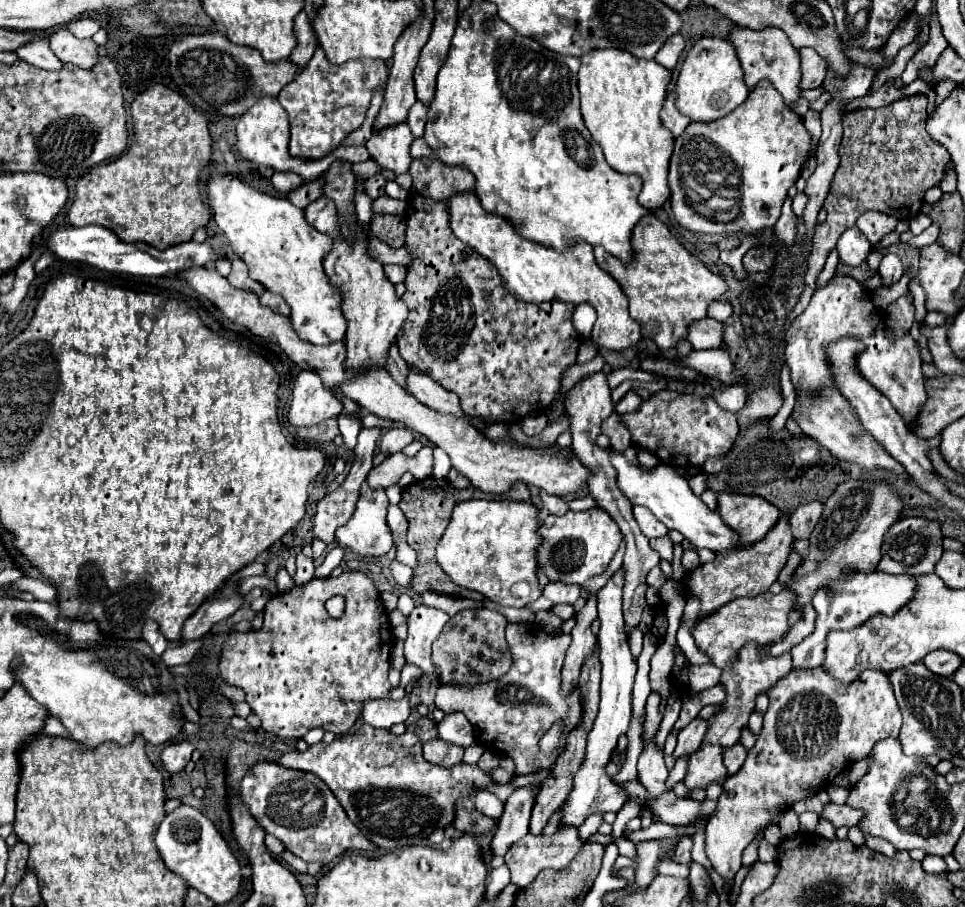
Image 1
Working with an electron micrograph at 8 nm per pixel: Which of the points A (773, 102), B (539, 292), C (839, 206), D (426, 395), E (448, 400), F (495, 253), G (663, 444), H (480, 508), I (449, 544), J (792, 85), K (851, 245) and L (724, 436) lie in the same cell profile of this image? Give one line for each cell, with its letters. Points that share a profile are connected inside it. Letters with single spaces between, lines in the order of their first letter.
A
B F
C
D E
G L
H I
J
K

